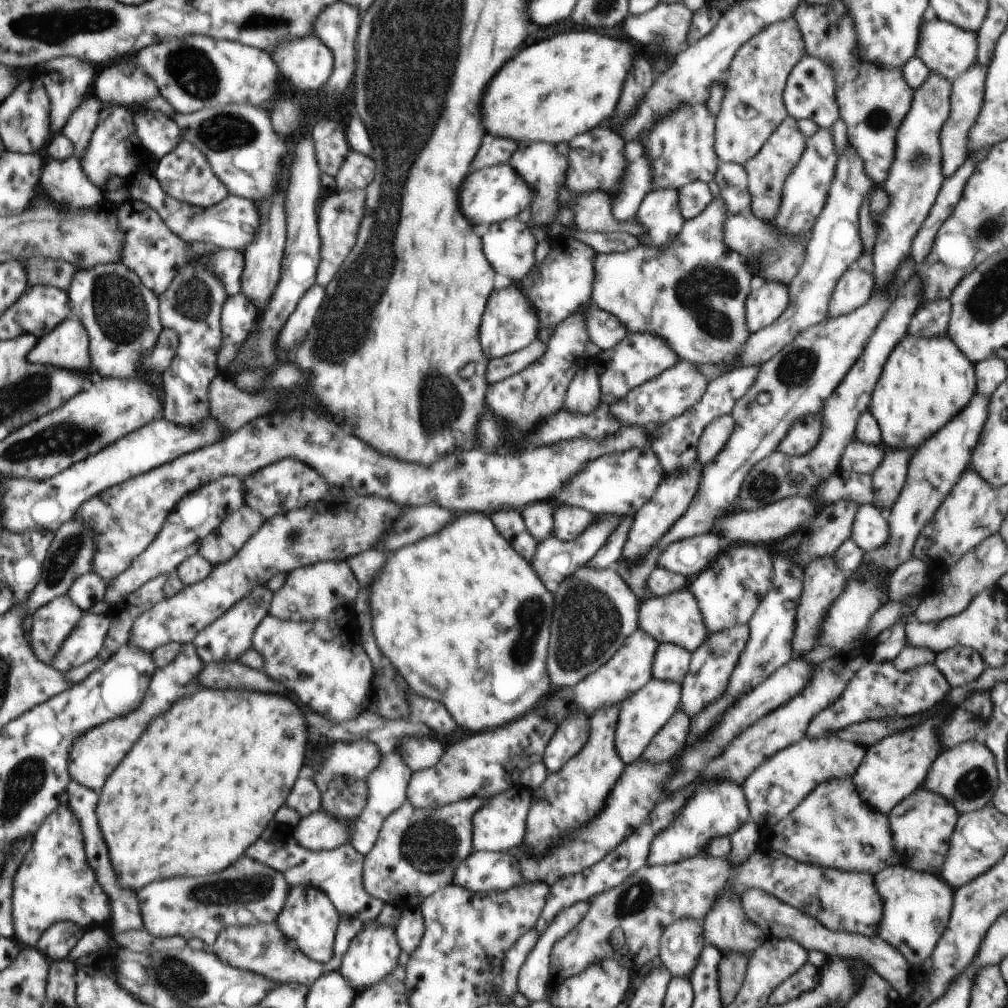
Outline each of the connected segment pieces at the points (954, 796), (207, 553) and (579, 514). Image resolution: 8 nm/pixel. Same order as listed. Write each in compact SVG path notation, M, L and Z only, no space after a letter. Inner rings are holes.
M977 739L942 750L930 765L922 788L938 793L949 800L961 815L992 804L995 790L998 788L998 781L994 755L981 739Z
M248 504L242 505L241 509L226 517L216 531L206 536L199 544L198 554L212 566L229 561L248 544L265 521L266 518Z
M556 505L553 514L553 535L565 543L575 541L590 524L597 521L597 515L585 508Z

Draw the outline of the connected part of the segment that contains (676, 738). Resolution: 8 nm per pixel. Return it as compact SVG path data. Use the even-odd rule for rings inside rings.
M679 708L650 741L642 756L650 762L666 762L684 748L691 718Z

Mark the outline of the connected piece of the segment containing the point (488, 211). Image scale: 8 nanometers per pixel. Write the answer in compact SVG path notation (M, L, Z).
M496 165L494 168L484 168L472 172L464 178L460 186L460 208L466 220L474 226L490 226L506 219L517 217L524 208L530 206L533 199L533 190L526 181L509 165Z

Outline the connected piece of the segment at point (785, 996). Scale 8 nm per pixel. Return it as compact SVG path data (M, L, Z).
M807 962L800 970L781 982L769 996L770 1005L781 1005L795 999L802 993L811 991L817 985L818 967Z

